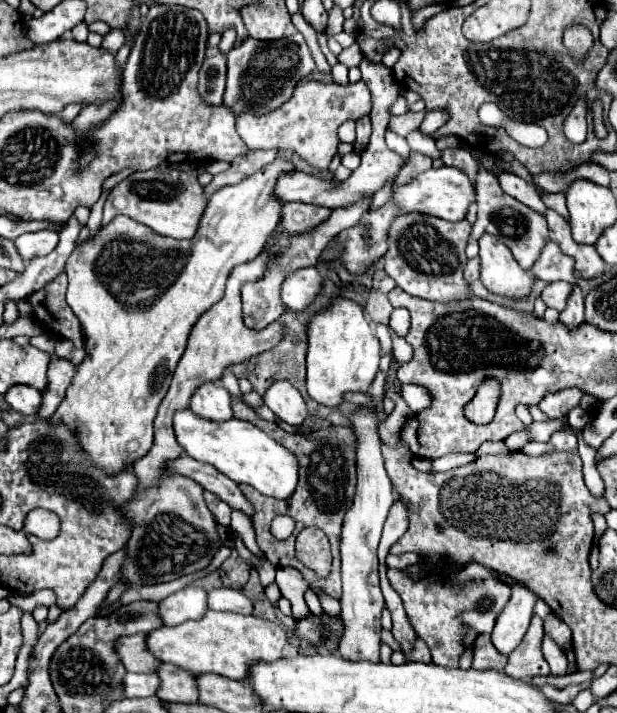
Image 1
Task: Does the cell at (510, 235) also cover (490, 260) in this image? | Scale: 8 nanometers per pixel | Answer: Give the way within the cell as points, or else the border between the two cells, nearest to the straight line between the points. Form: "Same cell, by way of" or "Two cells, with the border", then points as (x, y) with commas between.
Two cells, with the border (478, 240), (486, 234), (496, 237), (511, 250), (515, 261), (523, 269), (530, 270)

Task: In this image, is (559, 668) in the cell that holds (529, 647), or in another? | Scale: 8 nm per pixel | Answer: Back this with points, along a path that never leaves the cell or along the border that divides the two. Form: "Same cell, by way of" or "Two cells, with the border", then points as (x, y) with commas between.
Two cells, with the border (544, 633), (542, 641), (542, 653), (545, 657), (545, 661), (547, 661), (547, 663), (549, 664), (551, 674)

